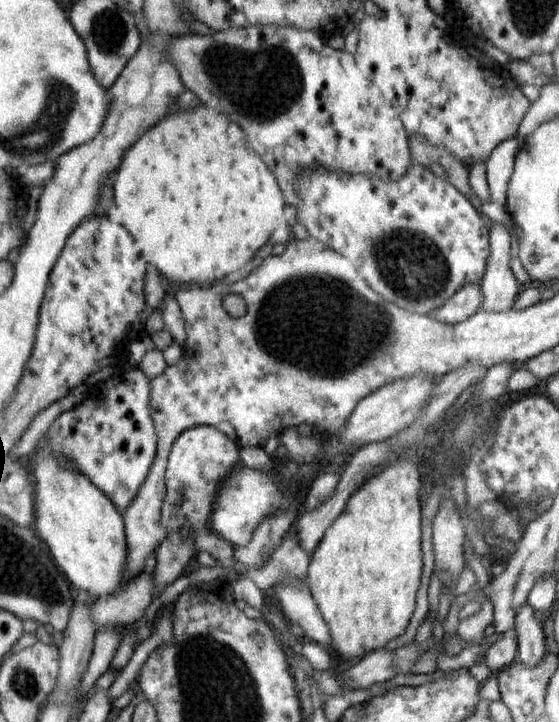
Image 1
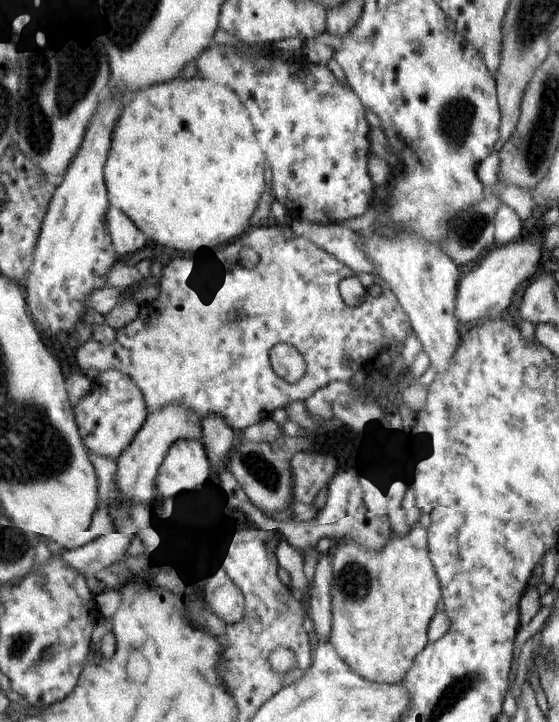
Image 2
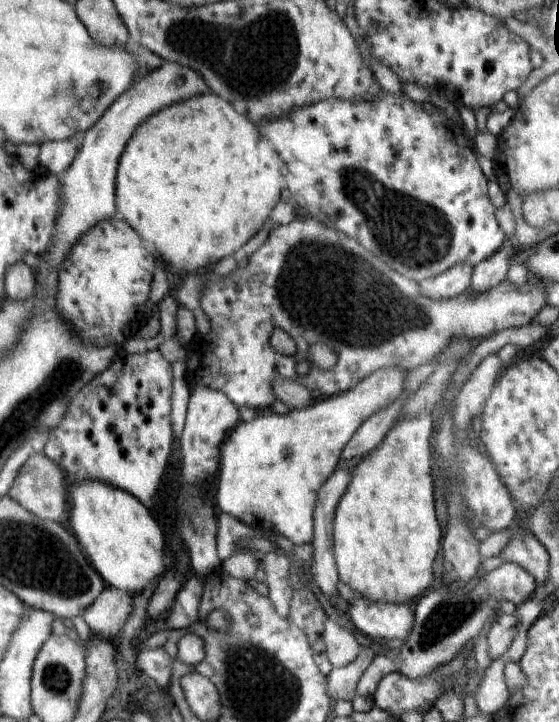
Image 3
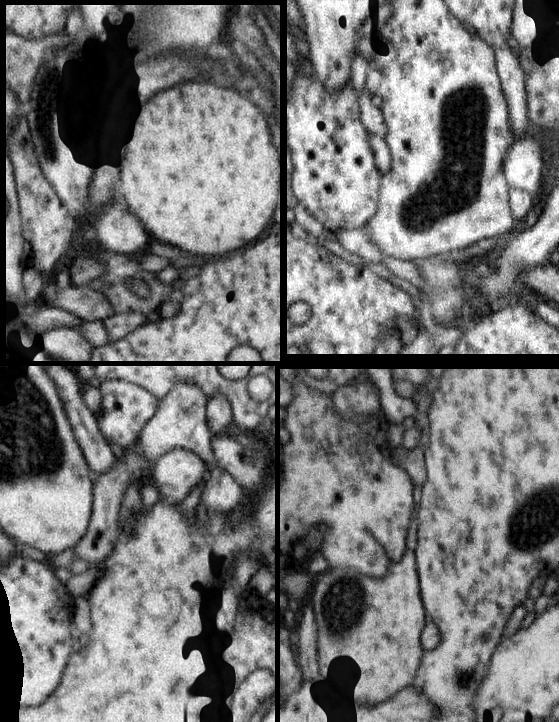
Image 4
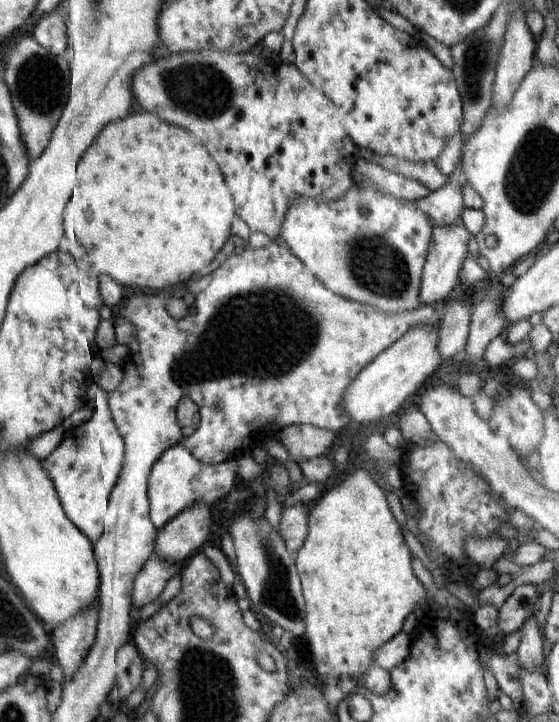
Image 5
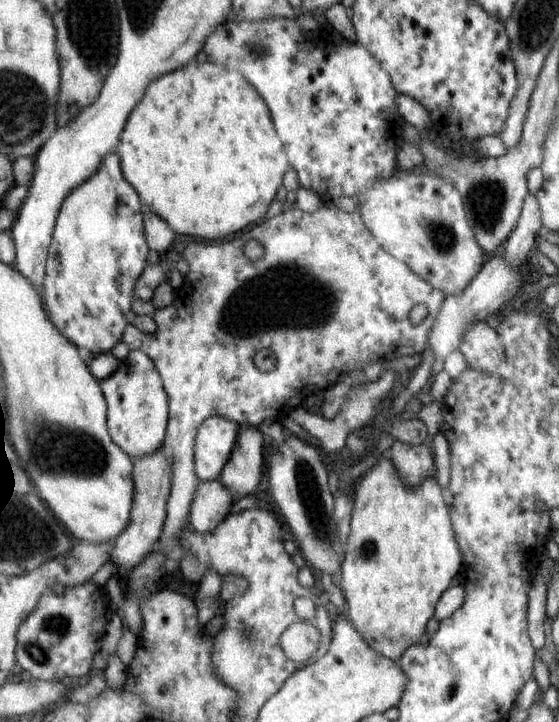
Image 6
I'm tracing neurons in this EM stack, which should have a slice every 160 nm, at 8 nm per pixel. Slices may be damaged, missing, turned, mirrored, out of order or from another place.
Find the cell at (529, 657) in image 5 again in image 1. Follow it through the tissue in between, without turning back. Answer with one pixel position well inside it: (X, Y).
(532, 650)

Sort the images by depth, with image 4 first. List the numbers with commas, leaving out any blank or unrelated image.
4, 2, 6, 5, 1, 3

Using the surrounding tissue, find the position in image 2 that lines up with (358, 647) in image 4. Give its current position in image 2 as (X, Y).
(367, 639)

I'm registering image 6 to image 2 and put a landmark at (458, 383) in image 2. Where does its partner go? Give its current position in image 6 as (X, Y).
(483, 361)

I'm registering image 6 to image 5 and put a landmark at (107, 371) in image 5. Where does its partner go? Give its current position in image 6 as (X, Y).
(160, 324)

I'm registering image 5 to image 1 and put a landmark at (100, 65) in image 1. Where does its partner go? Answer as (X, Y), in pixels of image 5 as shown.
(41, 110)

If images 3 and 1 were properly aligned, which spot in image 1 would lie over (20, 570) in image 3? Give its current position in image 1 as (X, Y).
(2, 580)

